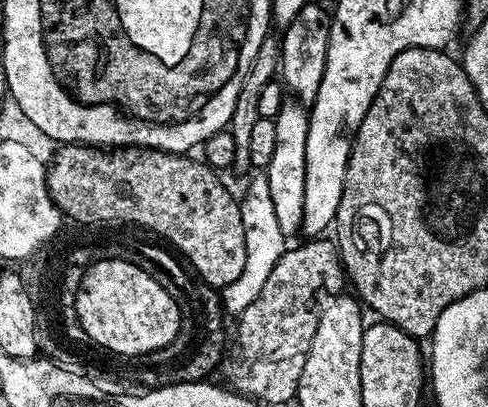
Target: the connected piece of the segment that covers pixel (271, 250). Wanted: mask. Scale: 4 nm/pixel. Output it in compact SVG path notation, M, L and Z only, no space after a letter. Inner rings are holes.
M264 174L257 177L245 188L245 200L240 201L243 218L243 242L245 243L245 261L243 274L235 278L227 287L220 289L221 302L226 313L240 314L259 298L259 290L263 290L263 282L271 278L271 270L275 270L275 262L287 250L287 238L283 230L279 230L279 221L275 219L275 205L271 198L271 186L267 186Z

